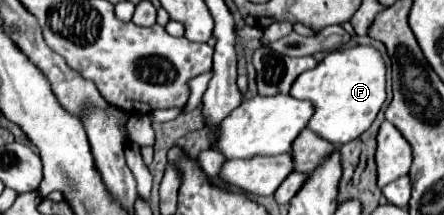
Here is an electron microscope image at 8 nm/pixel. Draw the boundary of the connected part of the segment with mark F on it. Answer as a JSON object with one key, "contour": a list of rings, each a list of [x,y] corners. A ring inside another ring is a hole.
{"contour":[[[343,47],[331,51],[315,69],[301,73],[289,93],[295,99],[313,103],[315,113],[307,129],[333,145],[343,145],[359,137],[375,121],[385,101],[385,63],[373,47]]]}

